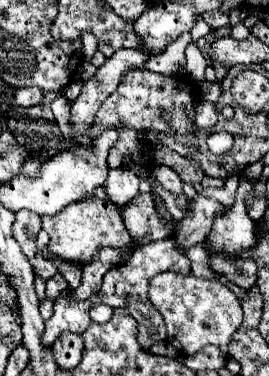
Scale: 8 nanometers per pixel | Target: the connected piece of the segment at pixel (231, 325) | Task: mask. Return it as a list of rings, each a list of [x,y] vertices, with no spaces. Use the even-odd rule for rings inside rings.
[[[162,272],[150,280],[148,296],[164,316],[168,344],[176,346],[180,354],[196,354],[208,344],[216,344],[224,354],[228,354],[232,334],[242,322],[242,308],[240,300],[218,278],[204,280],[192,274],[180,276],[178,272]]]

